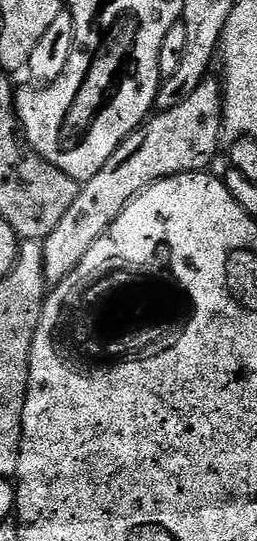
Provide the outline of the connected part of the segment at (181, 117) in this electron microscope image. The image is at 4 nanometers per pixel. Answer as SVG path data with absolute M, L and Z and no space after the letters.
M209 77L190 93L190 97L186 97L186 101L182 101L182 105L153 114L139 131L122 141L110 161L106 161L94 177L83 180L78 197L74 197L74 205L66 209L54 233L43 239L45 280L49 284L63 284L65 277L74 273L82 257L86 257L93 245L108 234L112 222L135 195L141 195L150 185L166 177L211 168L208 166L220 147L223 119L221 80Z

